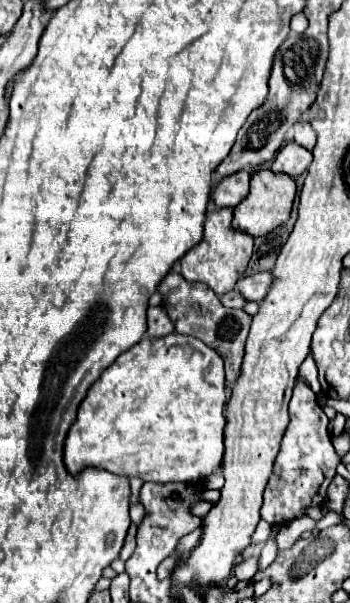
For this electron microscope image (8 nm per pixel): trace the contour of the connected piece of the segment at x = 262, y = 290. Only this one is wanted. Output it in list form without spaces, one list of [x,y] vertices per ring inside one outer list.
[[[263,270],[263,272],[257,272],[257,274],[251,274],[251,276],[245,276],[239,280],[239,292],[247,298],[247,300],[255,300],[255,302],[261,302],[269,288],[273,284],[273,276],[269,270]]]

